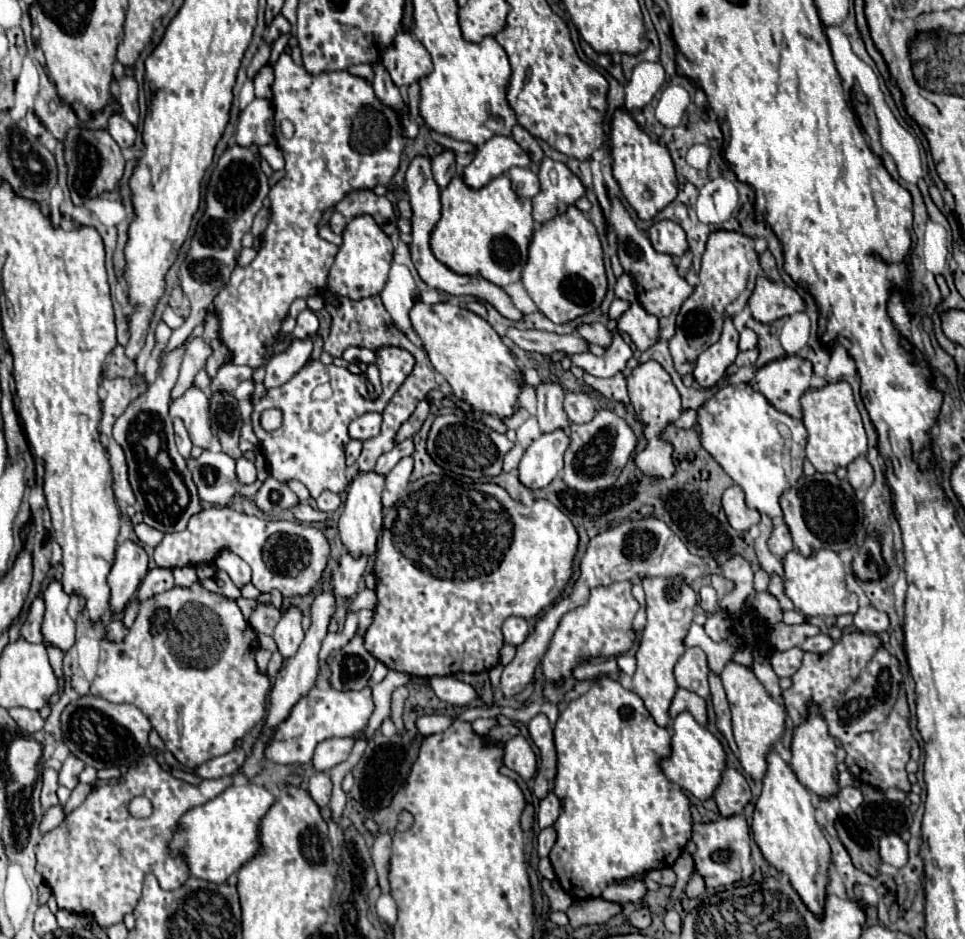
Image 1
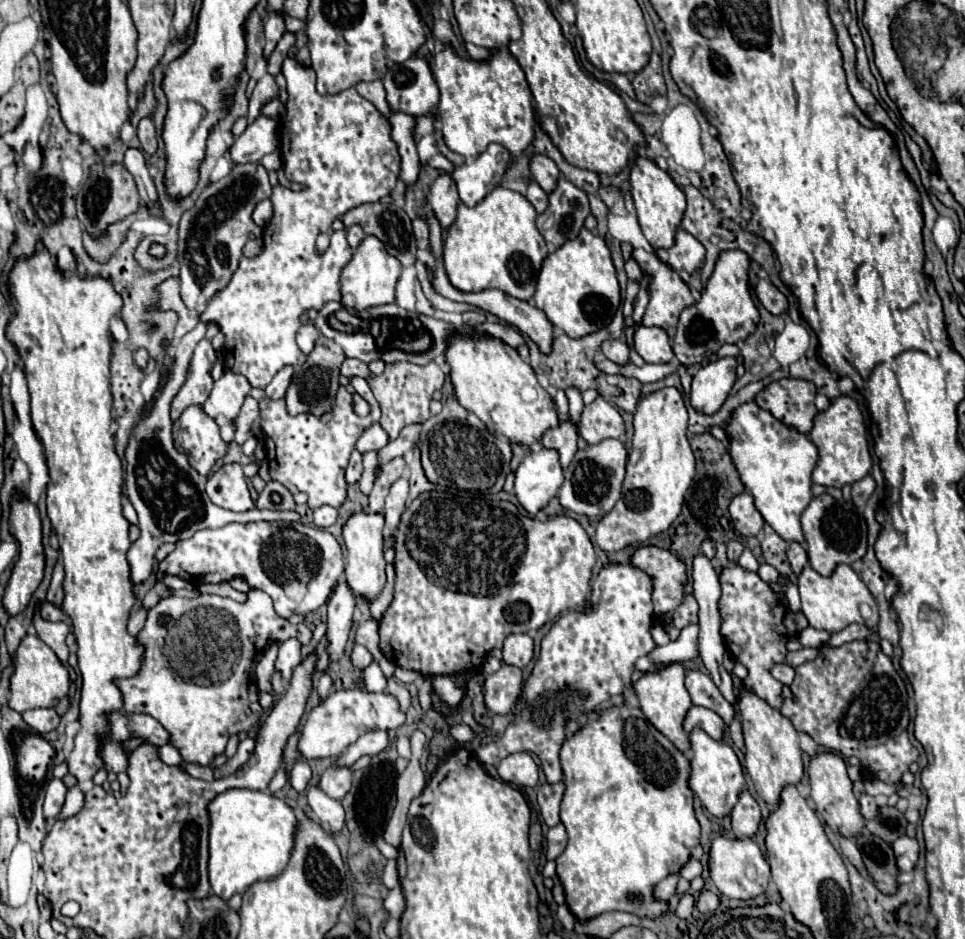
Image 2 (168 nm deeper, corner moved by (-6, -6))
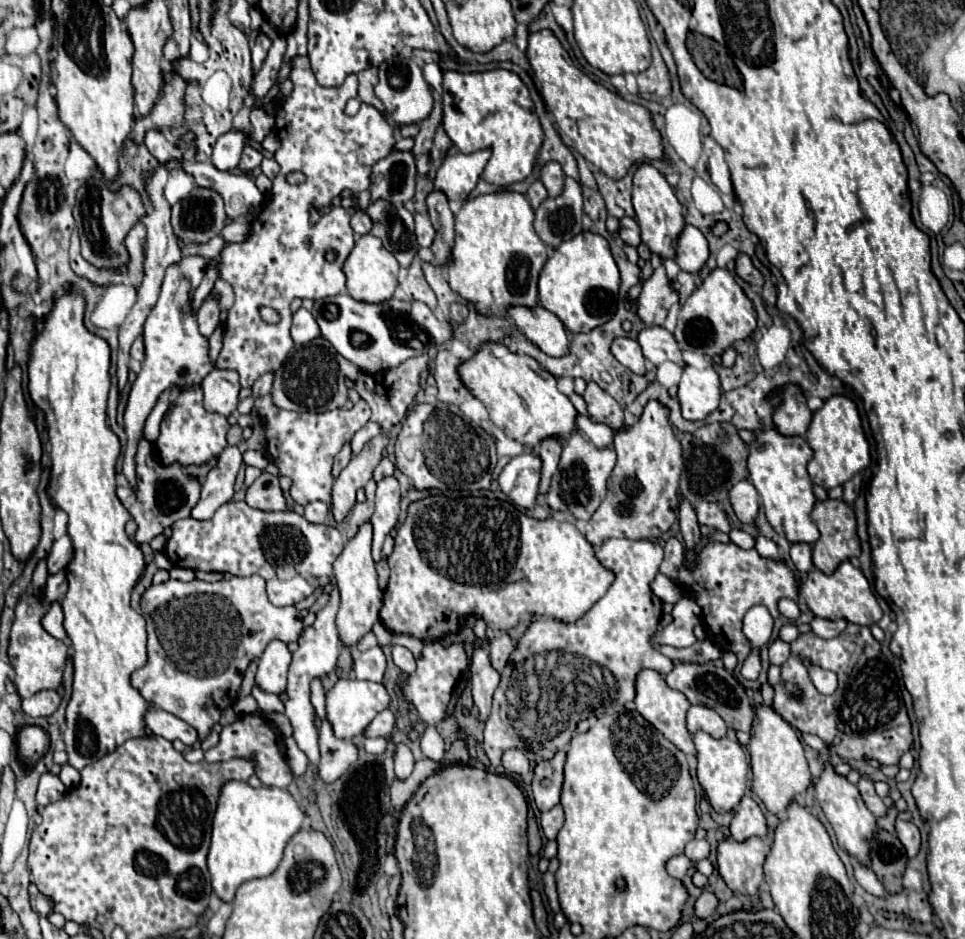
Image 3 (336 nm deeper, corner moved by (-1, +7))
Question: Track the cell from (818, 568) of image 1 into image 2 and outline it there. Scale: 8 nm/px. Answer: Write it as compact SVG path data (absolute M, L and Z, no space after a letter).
M847 564L837 566L829 578L817 574L811 566L805 566L799 576L797 588L801 594L801 610L813 628L827 630L827 632L839 632L853 622L867 624L867 628L871 630L877 628L879 612L877 612L875 598L871 596L865 582L851 570L851 566Z

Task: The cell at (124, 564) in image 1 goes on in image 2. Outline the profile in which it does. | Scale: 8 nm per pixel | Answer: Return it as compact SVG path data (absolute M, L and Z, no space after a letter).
M197 322L197 326L187 332L181 338L181 344L175 350L175 364L169 382L165 384L161 396L155 402L153 412L149 418L139 418L139 422L133 428L133 436L129 440L125 458L127 458L127 470L125 470L125 492L137 510L139 516L139 530L141 536L135 540L127 552L127 560L131 564L131 580L137 584L141 580L147 580L153 572L155 564L155 552L165 542L177 542L179 538L191 538L197 530L203 528L221 528L231 522L257 522L257 520L301 520L297 512L271 512L271 510L257 510L251 508L249 512L231 512L215 506L205 492L205 480L189 466L187 456L177 452L171 438L171 418L169 418L169 404L173 396L179 392L181 384L185 382L185 368L189 368L189 360L193 356L193 350L201 338L205 338L207 324Z

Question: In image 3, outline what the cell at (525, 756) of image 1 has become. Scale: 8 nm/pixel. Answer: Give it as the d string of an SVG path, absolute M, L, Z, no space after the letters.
M508 749L502 755L502 767L506 773L518 773L518 775L526 775L530 771L530 763L528 757L520 751L520 749Z

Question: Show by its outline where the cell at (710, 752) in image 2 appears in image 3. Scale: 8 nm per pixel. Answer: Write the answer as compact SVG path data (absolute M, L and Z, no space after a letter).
M698 731L694 735L694 745L696 745L696 759L698 759L696 775L698 775L702 789L706 791L706 797L708 797L712 809L718 813L732 811L746 793L748 763L746 763L744 749L740 747L738 741L732 741L728 737L714 739L712 735L708 735L704 731Z

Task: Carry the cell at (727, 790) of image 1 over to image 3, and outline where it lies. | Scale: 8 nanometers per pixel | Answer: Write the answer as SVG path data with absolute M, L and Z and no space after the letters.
M744 795L742 801L738 803L738 807L734 809L730 833L732 833L732 839L736 839L736 841L744 841L754 835L758 835L758 837L766 835L766 819L764 819L758 803L750 795Z

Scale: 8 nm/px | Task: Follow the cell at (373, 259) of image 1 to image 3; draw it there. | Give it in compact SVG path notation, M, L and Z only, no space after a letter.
M366 233L366 235L356 239L356 245L344 263L346 289L358 301L380 303L380 301L392 297L392 293L398 285L398 281L396 281L398 269L400 269L400 265L396 261L396 257L382 247L382 241L378 237L374 237L372 233Z

